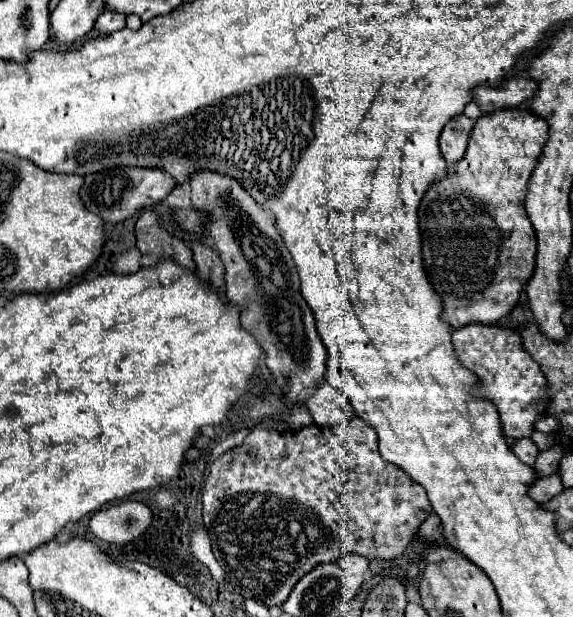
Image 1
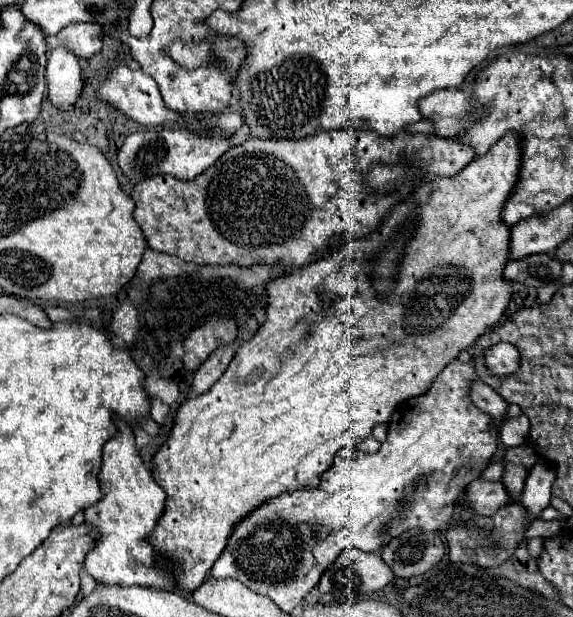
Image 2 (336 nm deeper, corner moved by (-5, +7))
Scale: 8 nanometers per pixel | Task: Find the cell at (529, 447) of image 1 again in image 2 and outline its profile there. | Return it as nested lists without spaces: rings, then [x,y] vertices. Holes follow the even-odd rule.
[[[477,381],[471,387],[471,399],[477,407],[481,407],[481,411],[493,415],[497,421],[507,419],[507,407],[509,403],[505,399],[501,399],[501,395],[497,395],[497,391],[493,391],[487,383]]]

